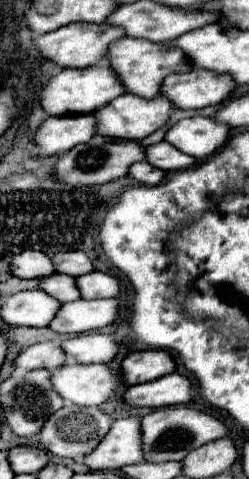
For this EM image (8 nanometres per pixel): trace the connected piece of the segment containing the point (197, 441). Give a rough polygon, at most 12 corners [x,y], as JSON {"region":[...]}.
{"region":[[192,407],[142,417],[146,461],[182,461],[226,437],[216,417]]}

